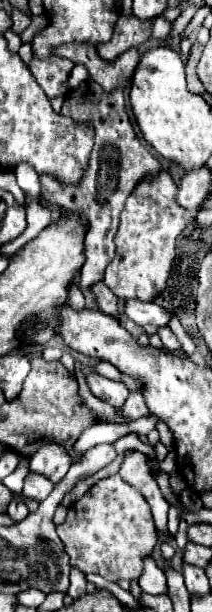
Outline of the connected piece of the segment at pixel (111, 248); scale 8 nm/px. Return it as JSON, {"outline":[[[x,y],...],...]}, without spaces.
{"outline":[[[85,80],[77,88],[67,94],[61,114],[67,118],[73,118],[79,124],[91,124],[95,130],[95,142],[89,156],[87,170],[83,178],[75,184],[61,184],[51,174],[39,174],[41,180],[41,196],[49,204],[59,204],[67,210],[77,210],[89,224],[89,232],[85,238],[85,264],[81,268],[81,280],[77,282],[79,290],[85,296],[85,308],[87,310],[99,310],[97,300],[91,292],[91,288],[103,280],[107,264],[115,256],[115,234],[119,228],[119,214],[125,206],[127,196],[135,190],[139,182],[145,178],[157,178],[161,172],[161,166],[153,154],[147,152],[147,148],[135,138],[133,126],[129,122],[129,116],[125,112],[125,96],[123,90],[115,90],[113,94],[105,94],[105,90],[95,80]]]}

